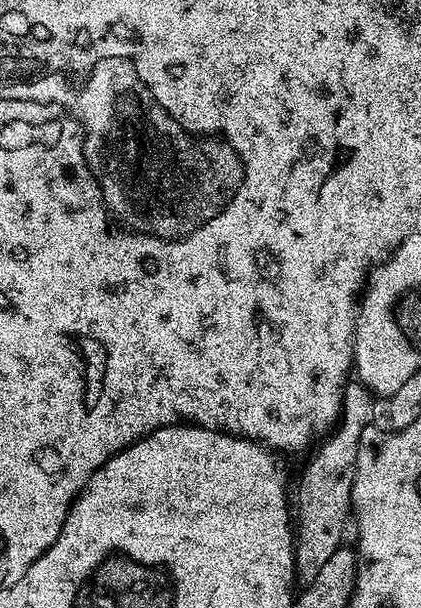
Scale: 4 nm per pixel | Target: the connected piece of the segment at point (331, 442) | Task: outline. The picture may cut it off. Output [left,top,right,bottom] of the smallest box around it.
[295,382,376,586]

